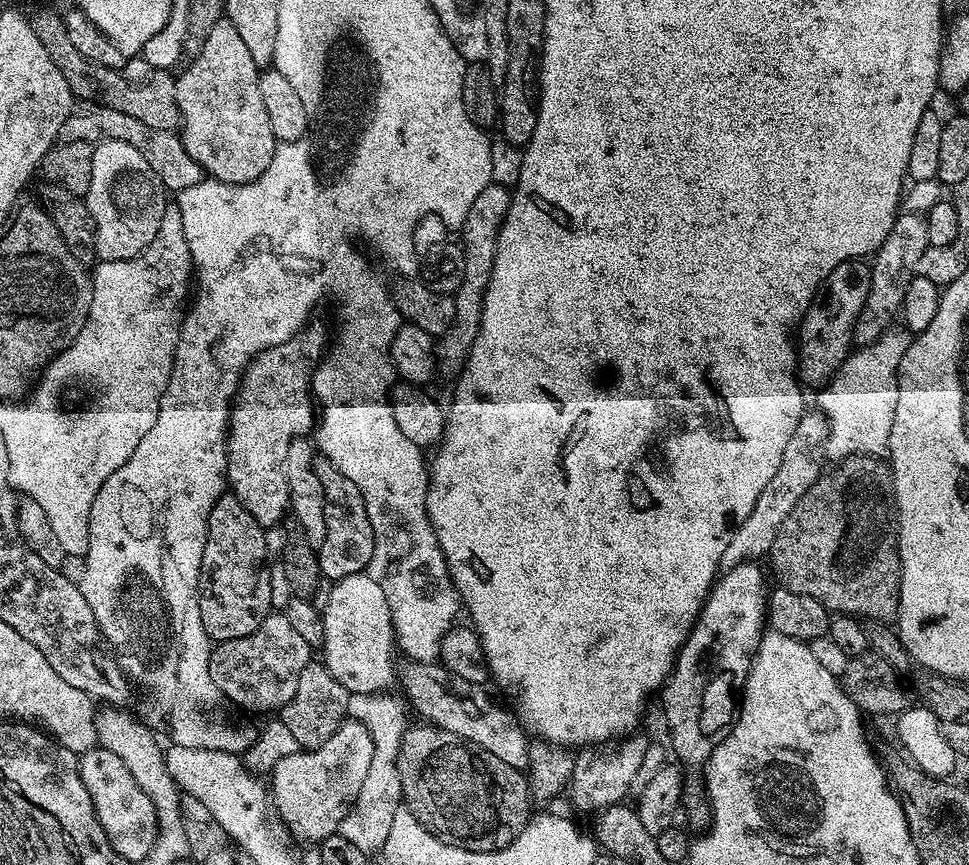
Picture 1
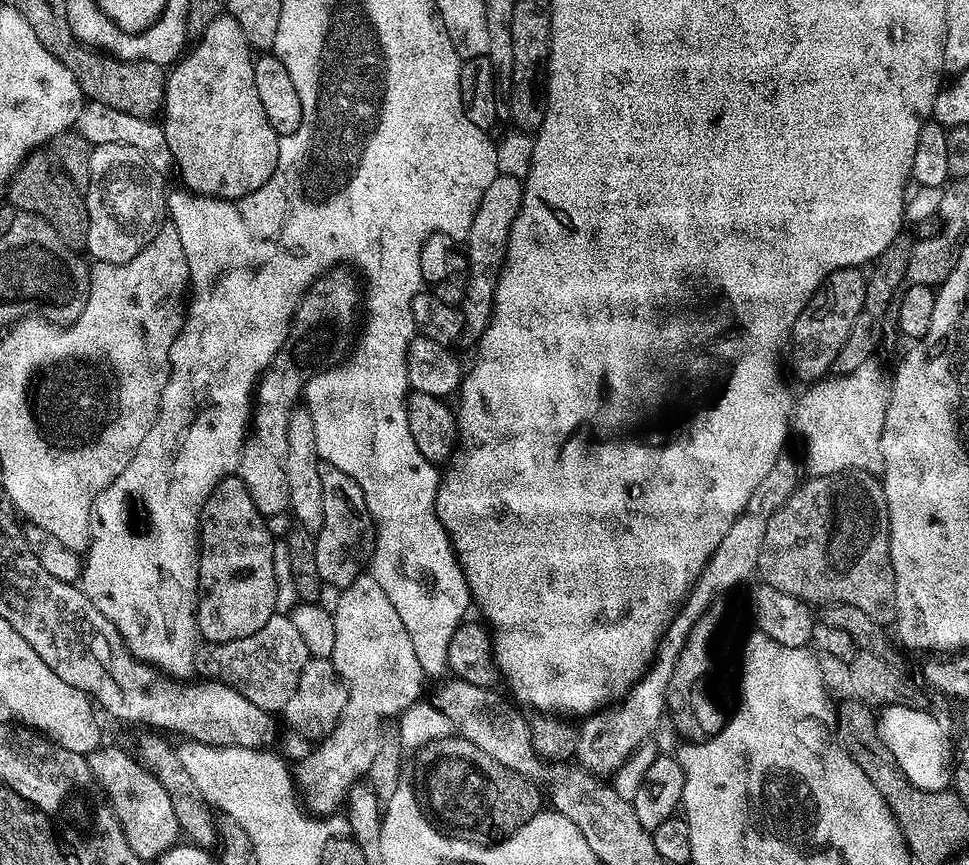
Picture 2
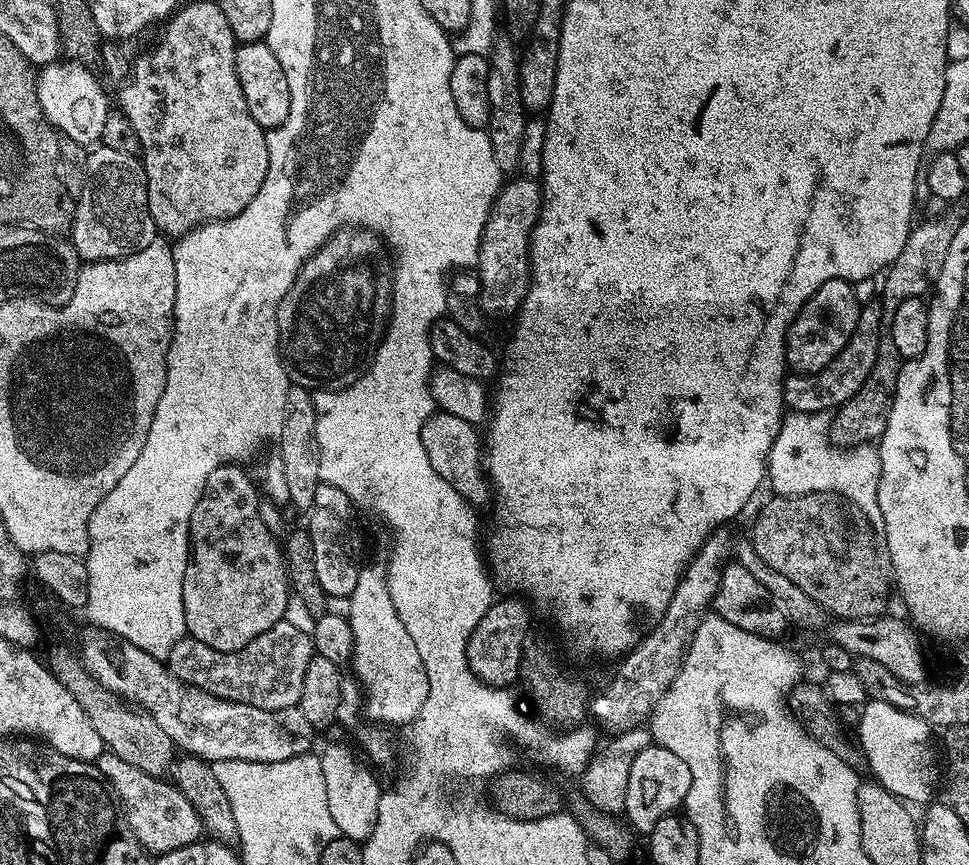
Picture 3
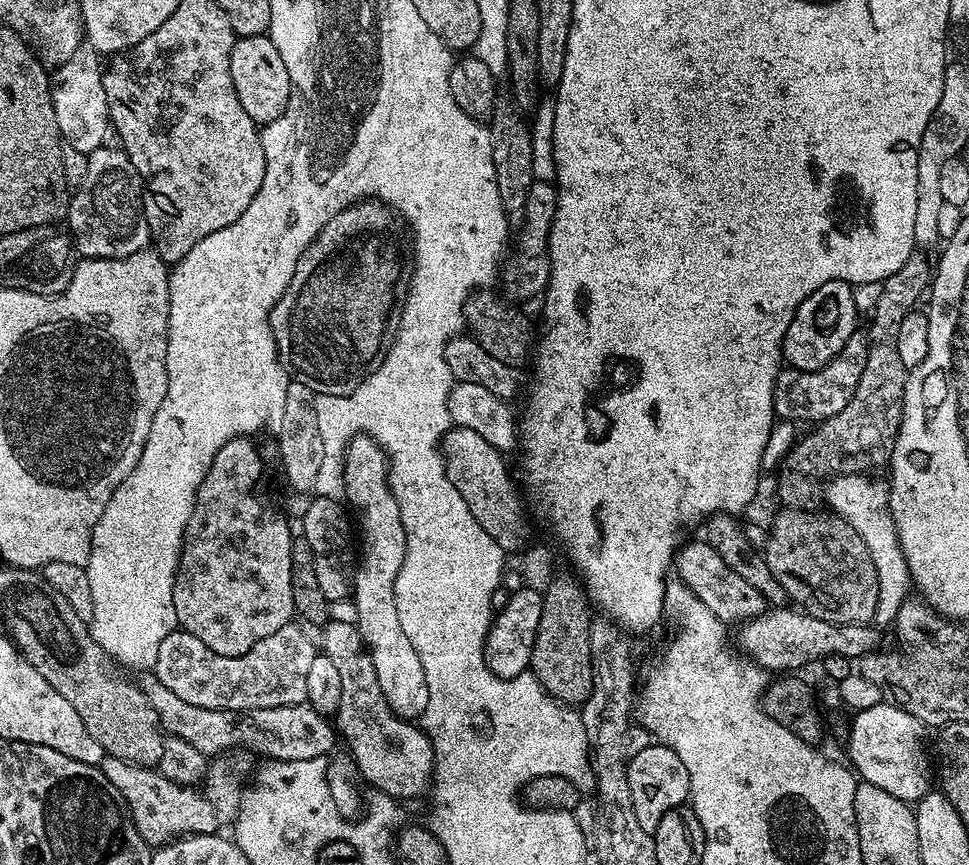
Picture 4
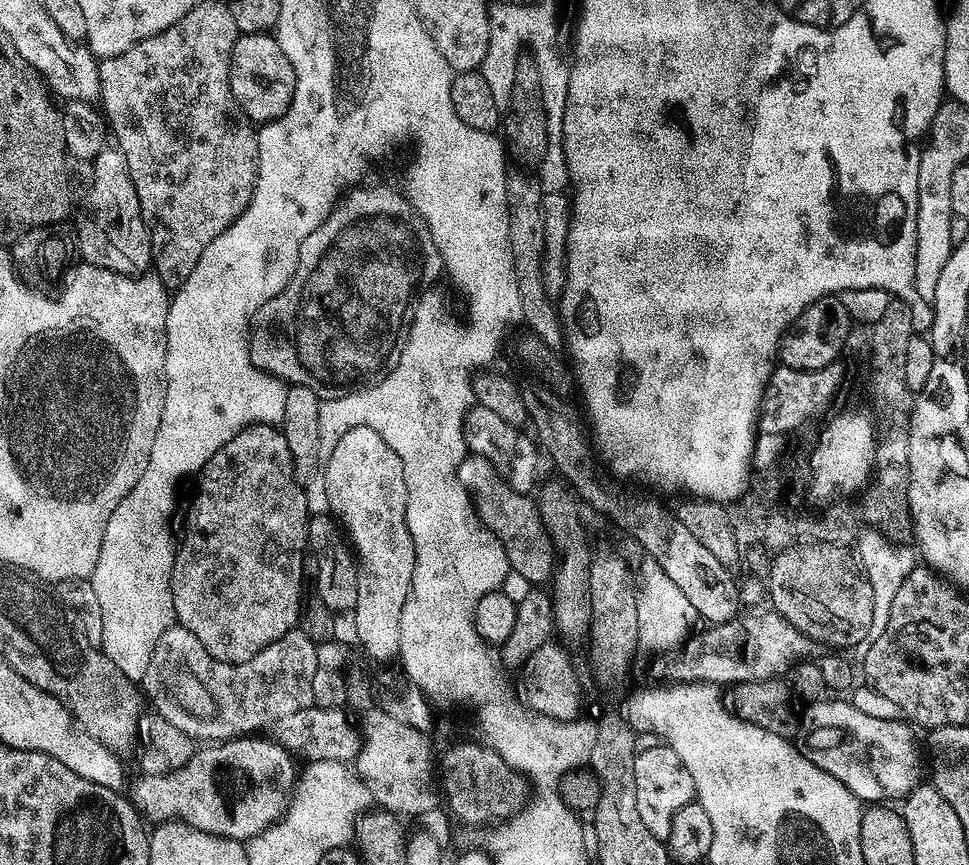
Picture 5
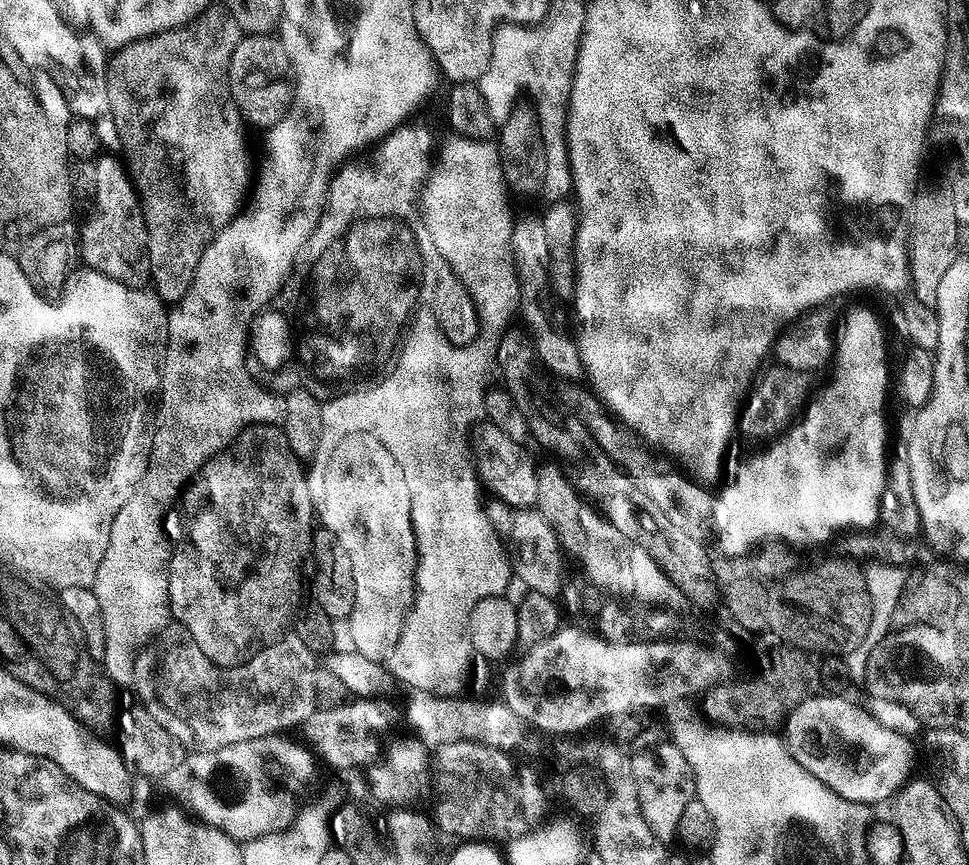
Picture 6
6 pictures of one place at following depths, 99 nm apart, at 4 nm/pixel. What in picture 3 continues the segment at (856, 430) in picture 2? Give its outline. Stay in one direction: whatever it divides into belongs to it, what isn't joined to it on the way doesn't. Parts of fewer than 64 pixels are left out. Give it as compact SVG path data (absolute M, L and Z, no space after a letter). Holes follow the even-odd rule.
M789 411L776 431L776 441L768 455L767 483L777 496L805 496L815 492L836 492L861 512L878 500L880 481L880 453L871 443L855 447L841 447L834 443L827 412Z

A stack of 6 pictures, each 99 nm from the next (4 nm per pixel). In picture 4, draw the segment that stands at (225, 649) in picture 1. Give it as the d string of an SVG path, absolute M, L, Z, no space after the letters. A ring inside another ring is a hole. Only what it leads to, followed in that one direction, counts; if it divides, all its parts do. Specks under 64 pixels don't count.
M295 623L282 626L282 630L270 634L270 638L262 638L258 646L246 650L241 656L214 654L214 650L194 638L194 634L177 630L166 634L158 646L154 679L190 706L250 714L254 710L305 703L308 698L306 674L310 674L310 665L317 654L318 649L310 644Z

